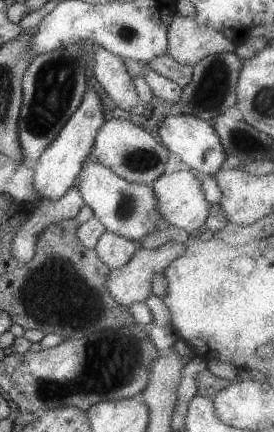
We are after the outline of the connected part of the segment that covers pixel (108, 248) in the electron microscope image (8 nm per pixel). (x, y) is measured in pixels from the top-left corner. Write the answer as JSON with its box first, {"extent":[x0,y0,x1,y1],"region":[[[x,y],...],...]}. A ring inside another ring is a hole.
{"extent":[94,230,140,270],"region":[[[106,230],[99,236],[94,250],[98,258],[112,270],[126,264],[139,247],[140,244]]]}

